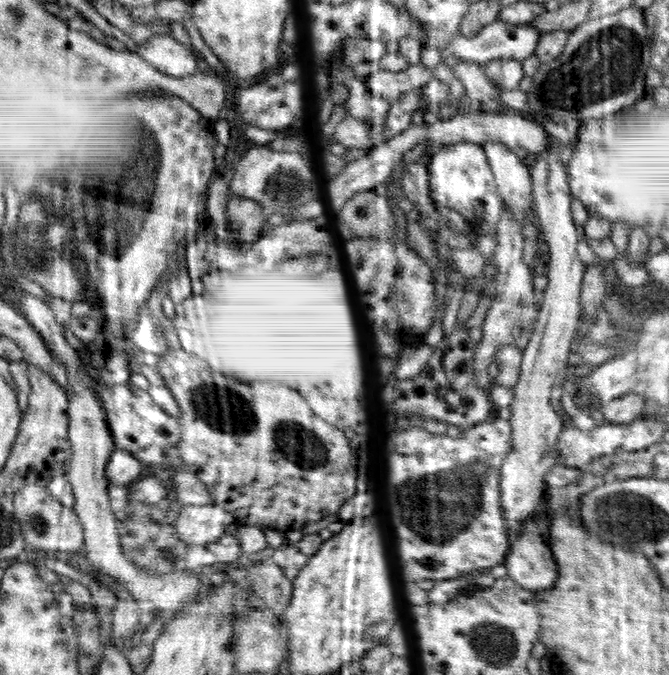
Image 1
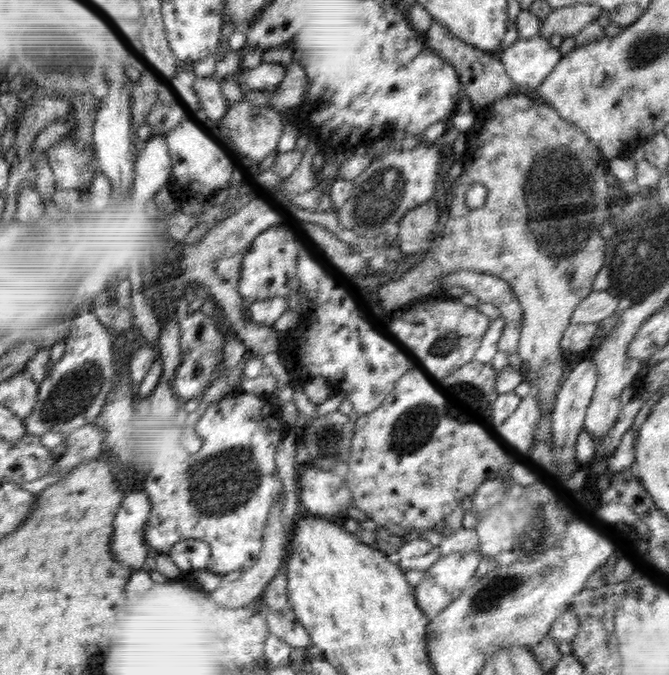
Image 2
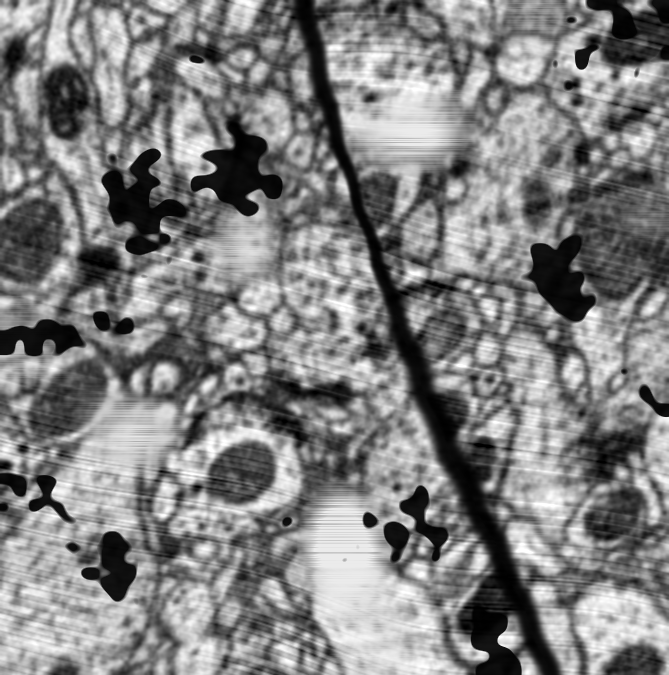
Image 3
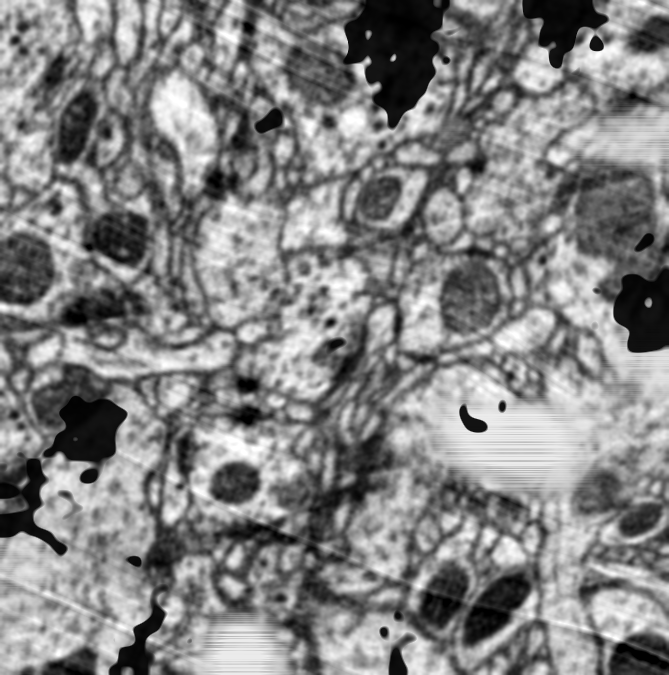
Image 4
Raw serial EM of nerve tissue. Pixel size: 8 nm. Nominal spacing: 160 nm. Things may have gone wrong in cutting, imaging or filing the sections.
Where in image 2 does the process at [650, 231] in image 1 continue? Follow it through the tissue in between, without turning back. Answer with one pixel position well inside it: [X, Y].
[71, 166]

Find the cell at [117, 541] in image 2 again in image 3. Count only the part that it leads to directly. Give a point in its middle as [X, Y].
[164, 501]

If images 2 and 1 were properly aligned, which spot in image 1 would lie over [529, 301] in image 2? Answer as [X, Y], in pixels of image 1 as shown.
[136, 289]

